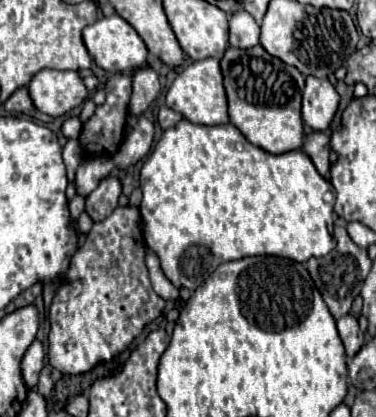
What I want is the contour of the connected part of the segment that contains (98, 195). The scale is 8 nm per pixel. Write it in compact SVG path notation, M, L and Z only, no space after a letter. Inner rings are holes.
M106 177L102 183L86 197L86 211L92 221L102 221L114 207L118 205L118 197L122 193L122 183L118 177Z

